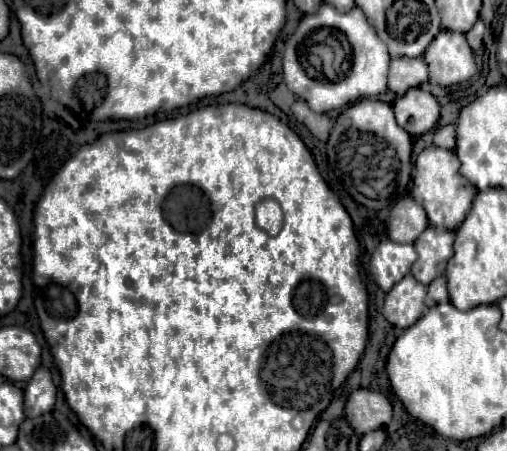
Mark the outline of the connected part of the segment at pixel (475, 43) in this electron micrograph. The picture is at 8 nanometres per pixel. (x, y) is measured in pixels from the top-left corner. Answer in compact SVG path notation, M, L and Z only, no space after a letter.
M478 20L474 24L474 28L466 32L466 38L468 38L468 44L472 50L478 50L482 46L482 34L484 34L484 22L482 20Z

